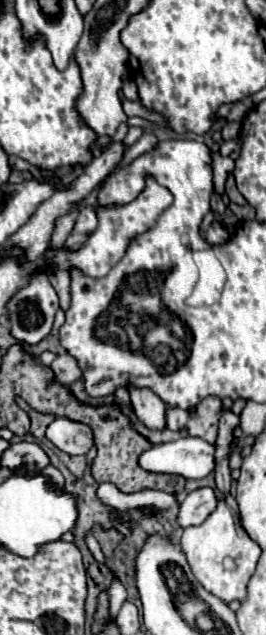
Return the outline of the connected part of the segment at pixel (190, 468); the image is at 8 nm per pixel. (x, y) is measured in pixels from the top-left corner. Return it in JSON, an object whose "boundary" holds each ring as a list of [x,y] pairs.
{"boundary":[[[182,437],[178,441],[160,443],[148,451],[144,451],[140,455],[140,467],[146,471],[152,471],[152,473],[176,473],[176,475],[182,475],[186,479],[202,479],[202,477],[210,475],[216,467],[214,453],[216,453],[214,443],[208,443],[200,437]]]}

